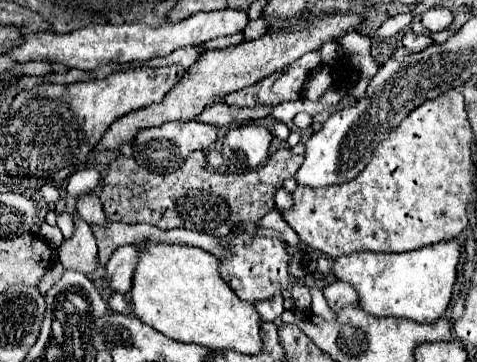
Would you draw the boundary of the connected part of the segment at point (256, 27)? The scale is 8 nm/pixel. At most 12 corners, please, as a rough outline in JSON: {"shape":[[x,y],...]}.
{"shape":[[257,18],[245,26],[243,38],[257,40],[267,32],[265,20]]}

